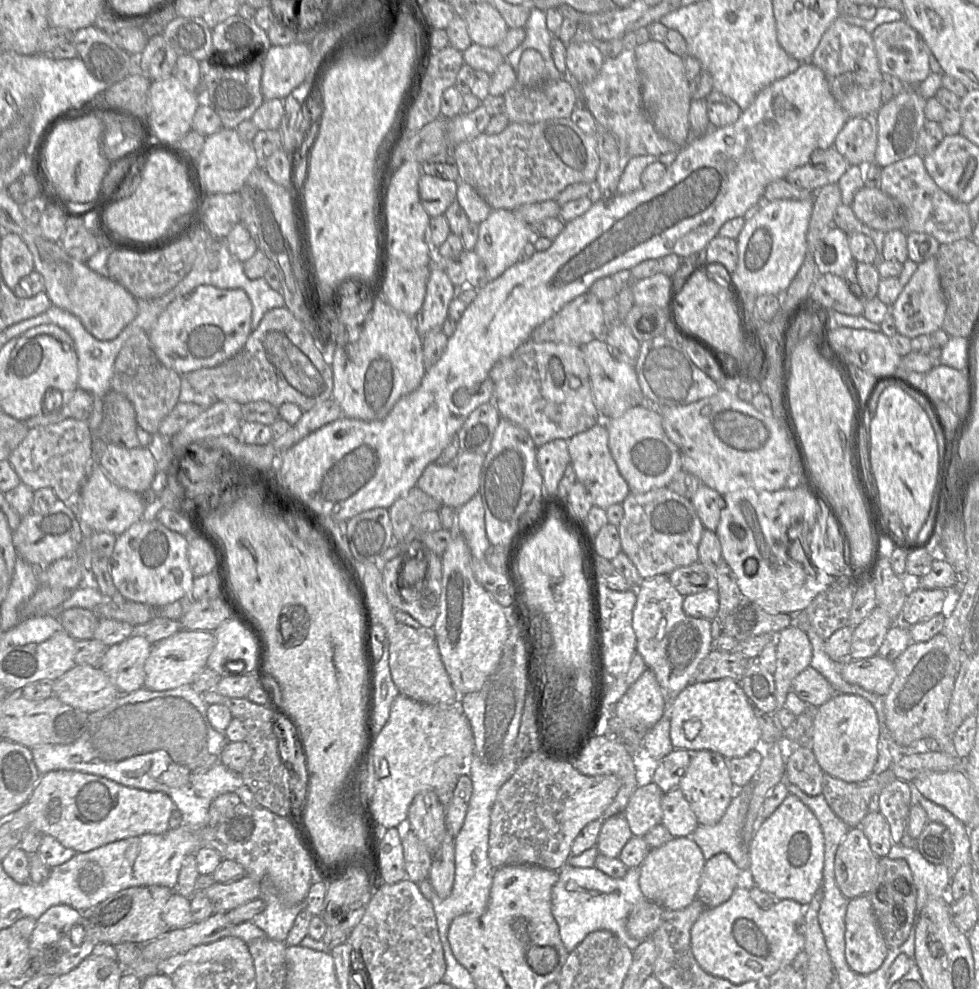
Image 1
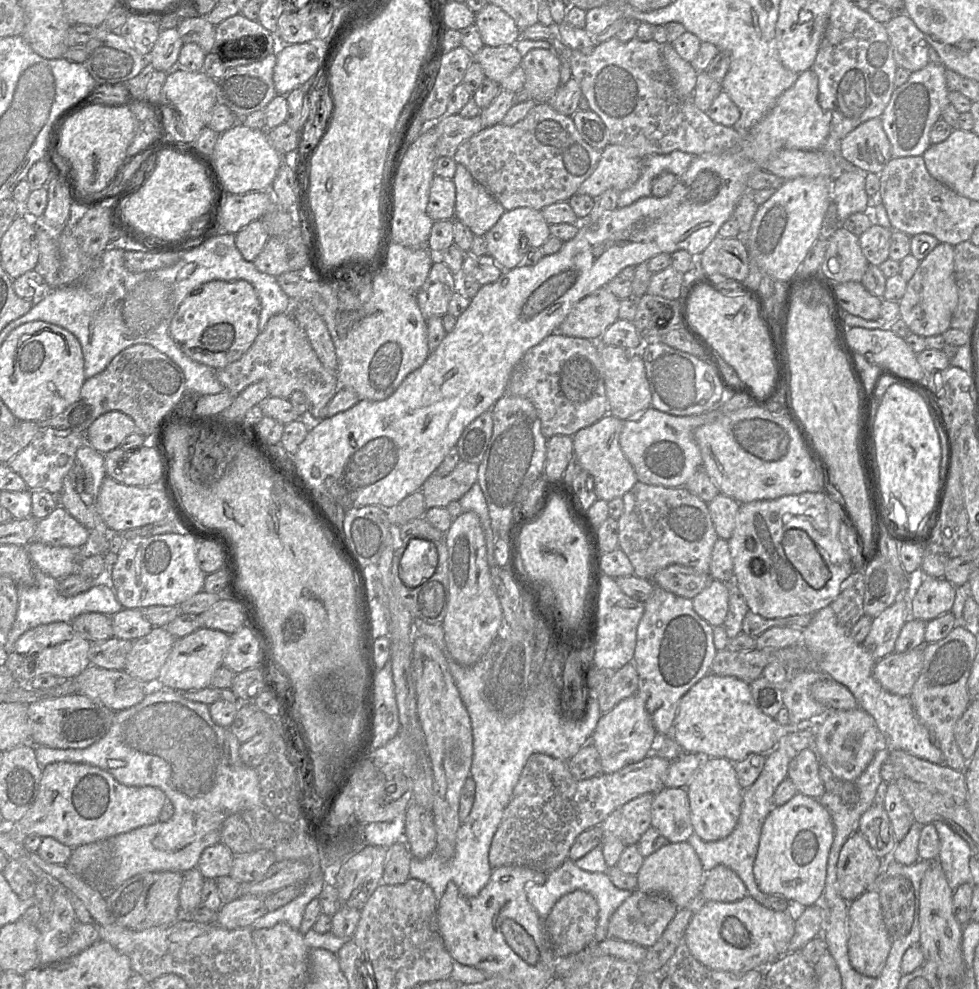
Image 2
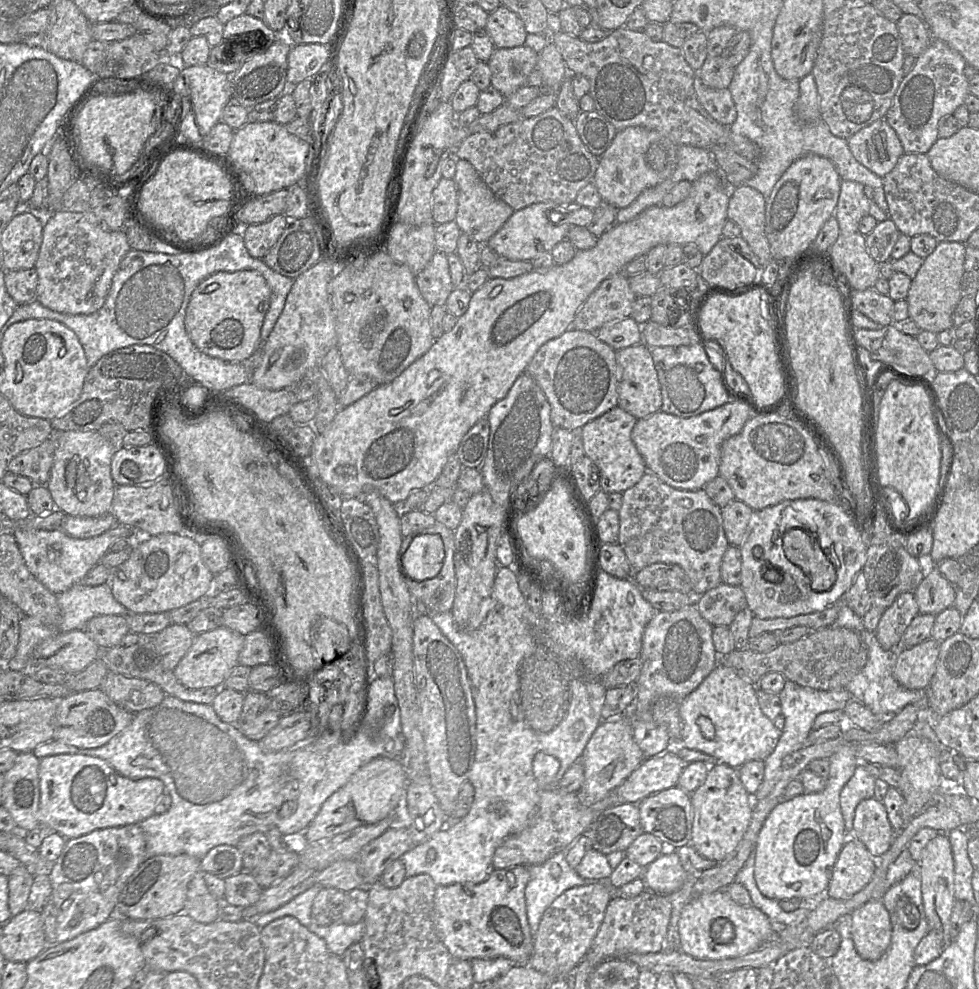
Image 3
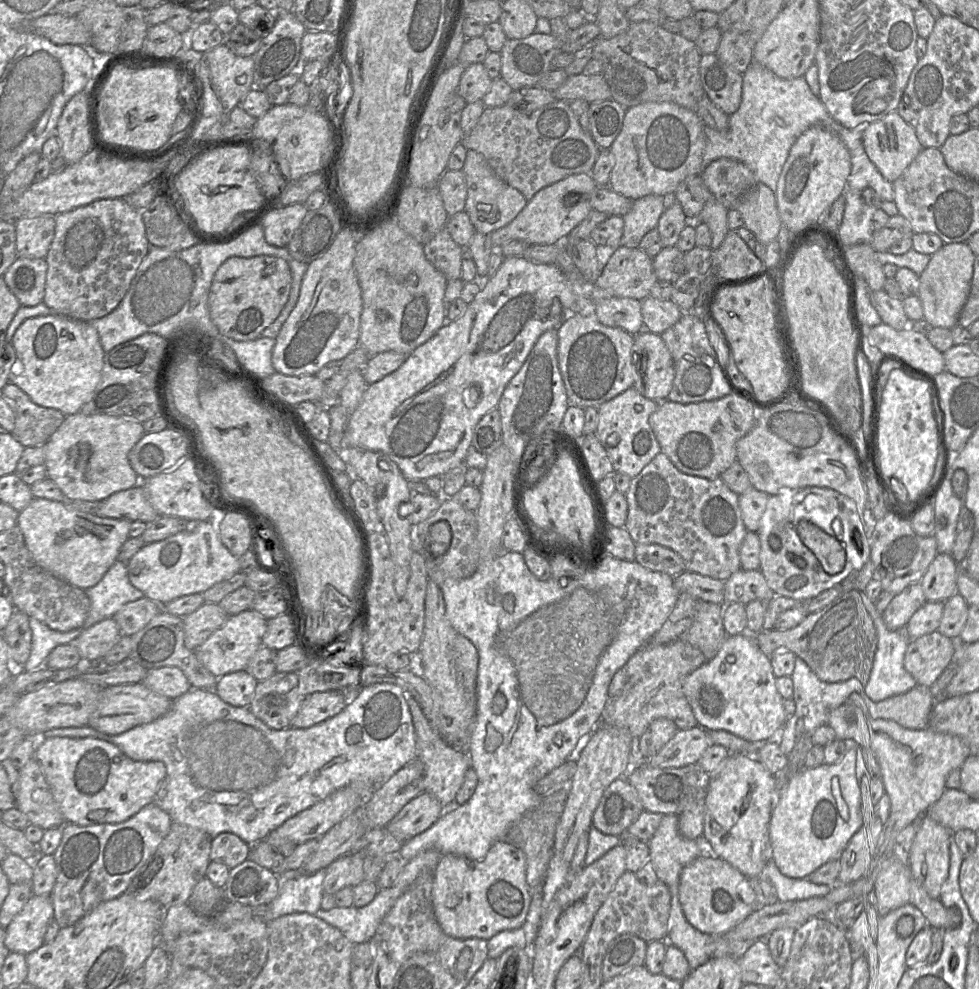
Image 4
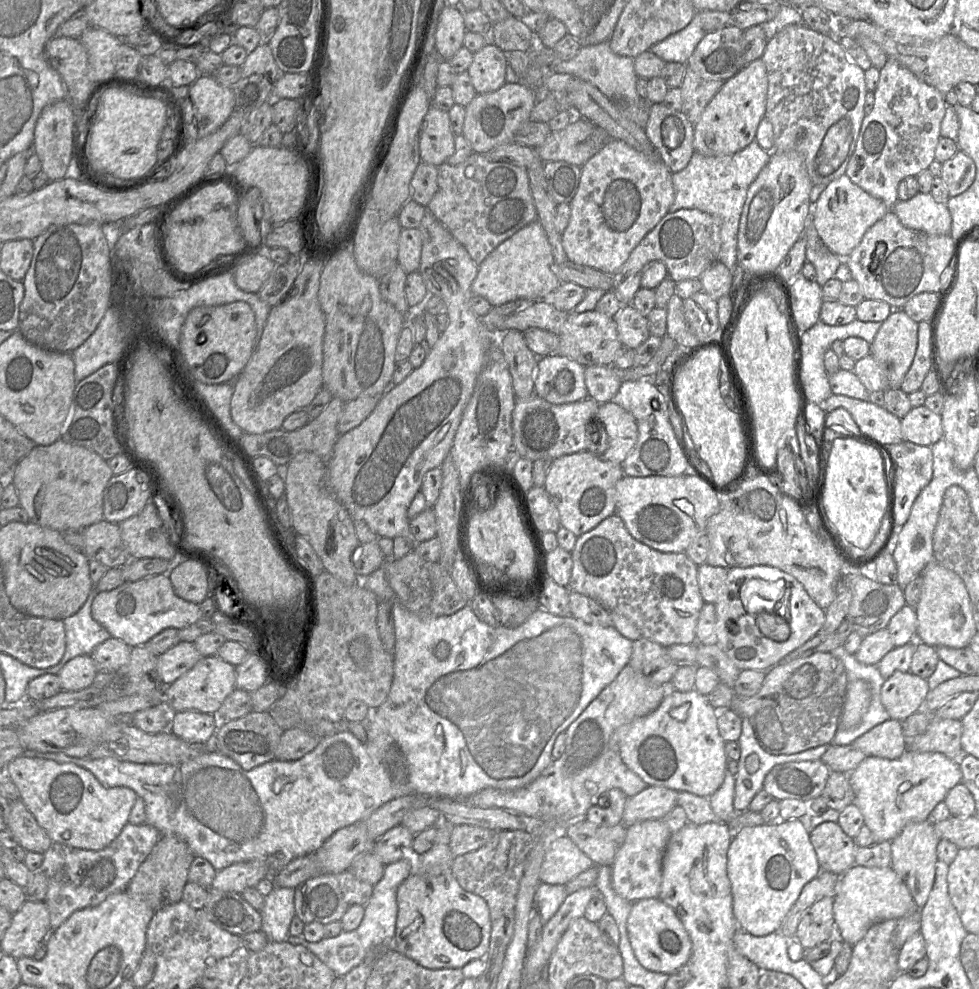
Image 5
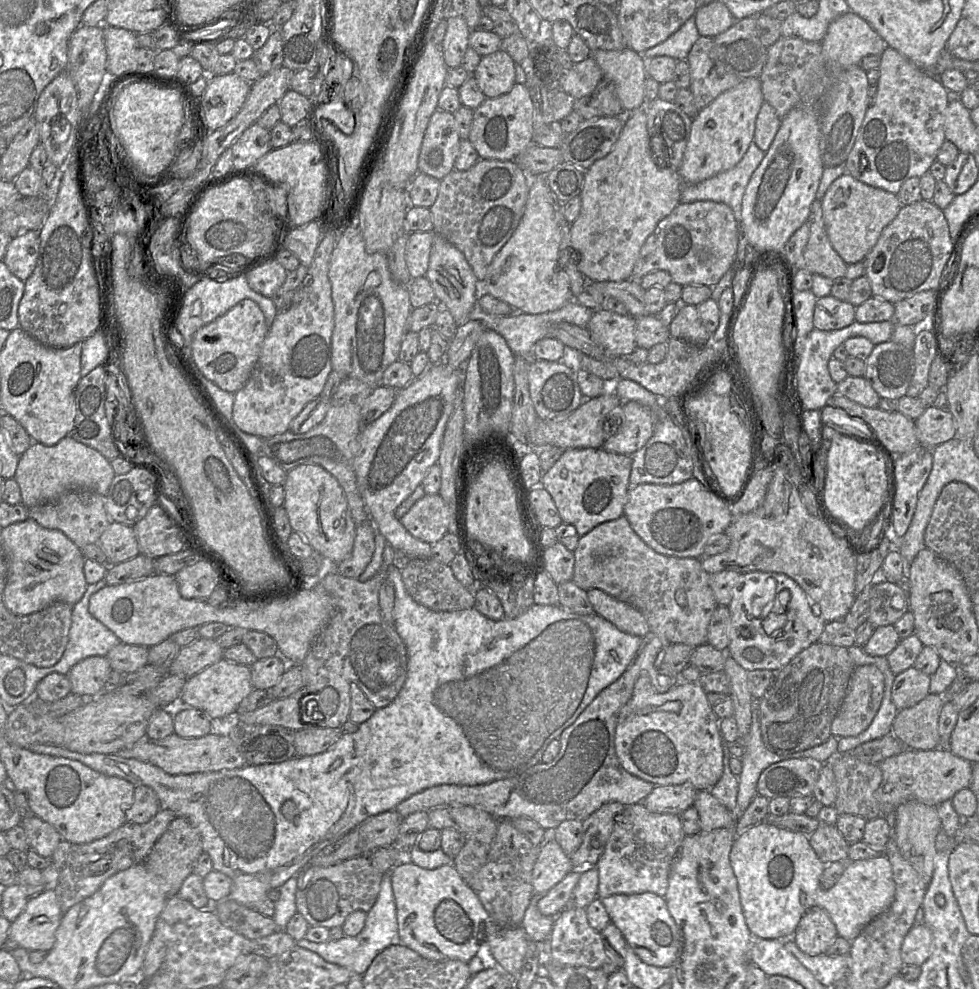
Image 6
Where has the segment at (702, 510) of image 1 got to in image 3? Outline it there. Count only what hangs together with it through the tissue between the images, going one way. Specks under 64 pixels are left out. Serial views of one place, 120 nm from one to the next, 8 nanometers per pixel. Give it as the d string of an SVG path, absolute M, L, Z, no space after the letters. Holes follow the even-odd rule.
M737 499L720 508L729 545L740 546L746 535L749 520L754 510Z

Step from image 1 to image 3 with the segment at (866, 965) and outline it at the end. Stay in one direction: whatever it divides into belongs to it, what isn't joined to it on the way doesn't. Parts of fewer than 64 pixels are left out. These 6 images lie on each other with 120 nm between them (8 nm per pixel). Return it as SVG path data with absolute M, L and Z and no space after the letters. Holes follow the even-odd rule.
M880 899L869 900L850 915L850 934L858 955L875 961L887 950L892 935L889 913Z

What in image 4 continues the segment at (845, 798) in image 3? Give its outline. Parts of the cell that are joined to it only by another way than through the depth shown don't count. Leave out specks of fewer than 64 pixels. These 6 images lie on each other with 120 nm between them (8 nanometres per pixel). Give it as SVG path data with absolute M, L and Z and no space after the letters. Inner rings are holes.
M852 748L837 763L822 764L817 767L807 769L808 774L815 780L820 777L829 777L835 774L838 777L840 790L848 810L859 808L860 793L858 781L864 774L870 774L862 755L863 748Z

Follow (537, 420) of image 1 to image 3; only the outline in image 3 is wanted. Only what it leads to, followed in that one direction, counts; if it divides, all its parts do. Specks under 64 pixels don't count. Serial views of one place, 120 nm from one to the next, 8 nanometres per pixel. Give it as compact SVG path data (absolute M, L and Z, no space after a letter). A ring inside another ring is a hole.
M567 329L544 343L525 371L543 390L551 408L554 427L582 428L618 403L616 351L601 341L595 331Z

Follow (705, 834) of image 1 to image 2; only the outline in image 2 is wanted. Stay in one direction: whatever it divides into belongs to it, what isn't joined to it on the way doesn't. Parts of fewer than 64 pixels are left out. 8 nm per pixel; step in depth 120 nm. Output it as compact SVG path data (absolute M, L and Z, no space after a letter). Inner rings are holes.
M779 745L766 754L765 764L760 775L750 787L743 789L740 816L734 830L727 837L716 841L704 841L694 832L688 839L689 844L697 853L705 872L710 871L717 865L729 867L744 882L748 895L764 906L766 906L766 896L768 894L759 889L754 877L753 867L763 823L774 808L773 794L778 785L785 778L788 778L790 760L790 753L784 747L779 747Z

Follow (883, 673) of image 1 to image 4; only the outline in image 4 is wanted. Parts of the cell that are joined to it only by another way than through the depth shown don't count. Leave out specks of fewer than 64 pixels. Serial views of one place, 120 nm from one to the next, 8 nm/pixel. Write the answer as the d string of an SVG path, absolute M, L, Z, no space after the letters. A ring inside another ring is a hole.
M935 630L909 640L904 655L904 667L922 686L930 686L952 660L952 639Z

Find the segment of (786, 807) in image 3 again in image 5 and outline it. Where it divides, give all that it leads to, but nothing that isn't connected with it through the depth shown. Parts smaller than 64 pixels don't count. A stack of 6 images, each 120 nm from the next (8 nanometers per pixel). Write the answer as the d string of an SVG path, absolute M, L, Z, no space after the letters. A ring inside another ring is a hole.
M820 760L776 765L766 775L763 789L774 799L798 799L806 804L821 796L831 770Z

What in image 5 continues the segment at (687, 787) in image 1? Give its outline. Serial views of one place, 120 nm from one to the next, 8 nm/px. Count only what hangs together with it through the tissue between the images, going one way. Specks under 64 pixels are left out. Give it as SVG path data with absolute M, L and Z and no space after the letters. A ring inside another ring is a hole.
M741 717L741 734L737 740L740 746L738 773L735 776L733 806L737 812L746 811L753 797L763 789L766 775L776 765L788 762L815 761L827 751L831 744L823 744L794 754L774 755L766 752L759 743L757 735L746 717Z

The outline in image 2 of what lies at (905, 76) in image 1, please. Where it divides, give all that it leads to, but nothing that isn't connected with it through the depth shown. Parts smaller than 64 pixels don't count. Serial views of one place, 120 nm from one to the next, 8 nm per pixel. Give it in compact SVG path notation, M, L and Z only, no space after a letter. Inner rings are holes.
M905 12L896 13L885 23L885 27L897 67L913 73L930 62L930 46L924 34Z

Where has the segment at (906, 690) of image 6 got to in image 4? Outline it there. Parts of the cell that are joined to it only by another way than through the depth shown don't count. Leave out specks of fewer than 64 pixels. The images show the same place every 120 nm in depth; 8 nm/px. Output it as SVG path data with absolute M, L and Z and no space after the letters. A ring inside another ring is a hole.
M922 685L877 702L866 697L864 692L859 694L865 700L870 718L893 720L909 729L927 727L935 704L935 697L930 692L929 686Z

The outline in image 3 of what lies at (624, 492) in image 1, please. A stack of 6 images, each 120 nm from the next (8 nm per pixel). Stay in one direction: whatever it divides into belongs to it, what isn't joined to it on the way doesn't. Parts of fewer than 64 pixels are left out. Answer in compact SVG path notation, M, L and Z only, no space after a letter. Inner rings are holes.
M609 413L597 421L587 422L581 428L584 453L597 465L600 472L600 487L608 495L613 492L623 493L642 478L639 471L635 475L626 473L630 470L628 462L623 462L626 461L623 457L621 460L617 459L621 457L622 447L625 445L622 436L623 425L620 421L622 419L615 419L615 416ZM603 431L605 433L602 433Z

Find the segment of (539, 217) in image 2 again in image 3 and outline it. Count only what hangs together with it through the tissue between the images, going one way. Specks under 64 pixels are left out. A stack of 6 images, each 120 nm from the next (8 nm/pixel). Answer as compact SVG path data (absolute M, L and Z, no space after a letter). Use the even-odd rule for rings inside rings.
M534 203L519 210L514 210L512 215L502 225L502 227L492 235L487 244L495 250L500 257L509 260L525 260L530 261L538 254L551 252L552 248L561 240L567 237L567 233L571 228L571 224L562 222L552 222L549 218L549 212L560 210L561 207L555 209L553 205L546 203Z

